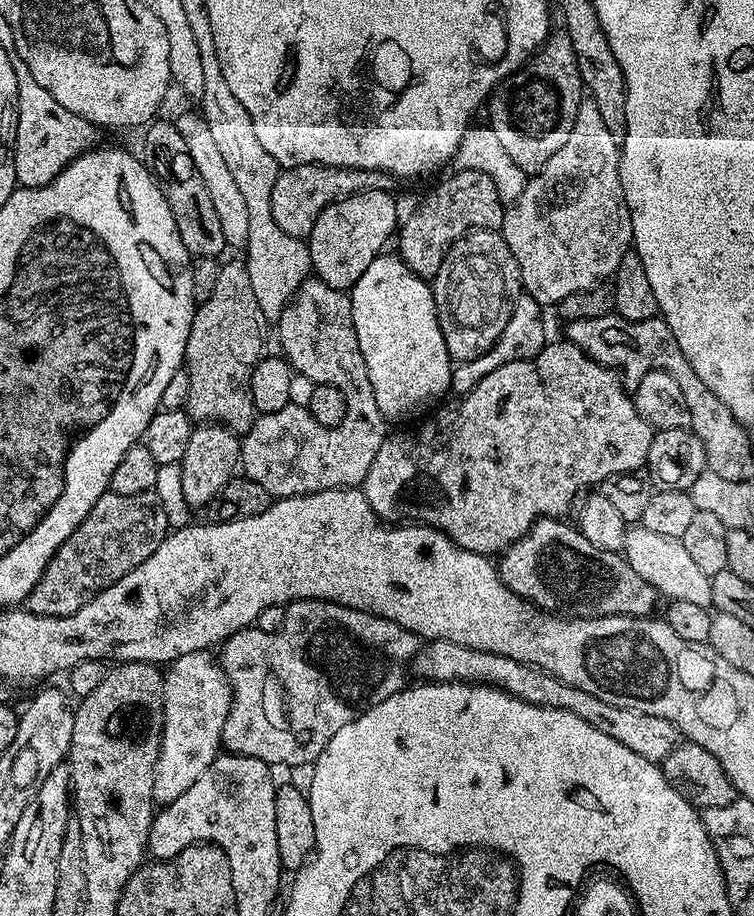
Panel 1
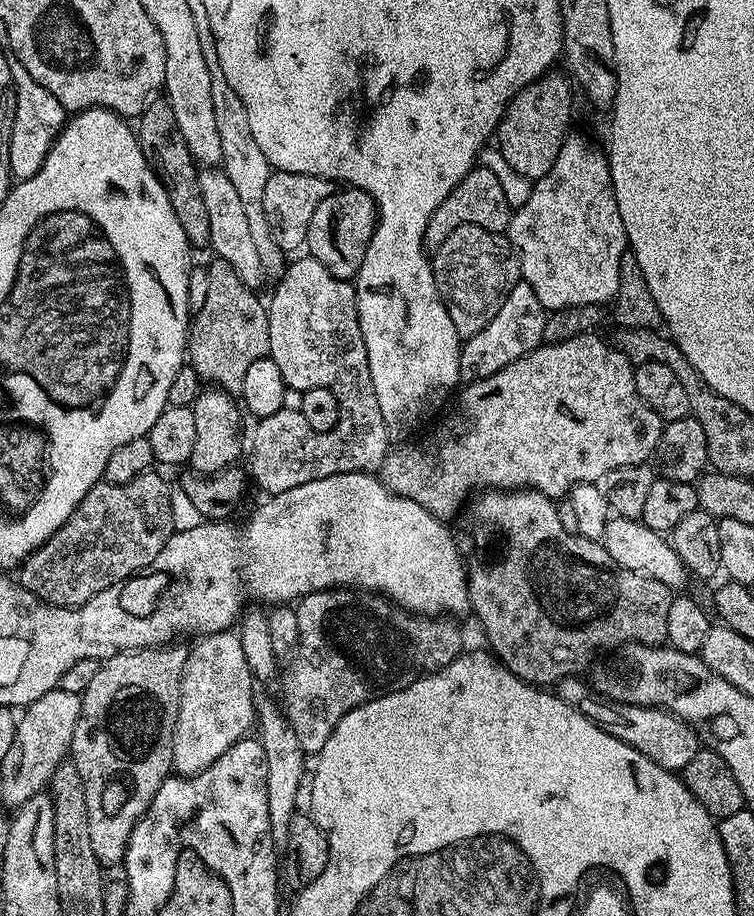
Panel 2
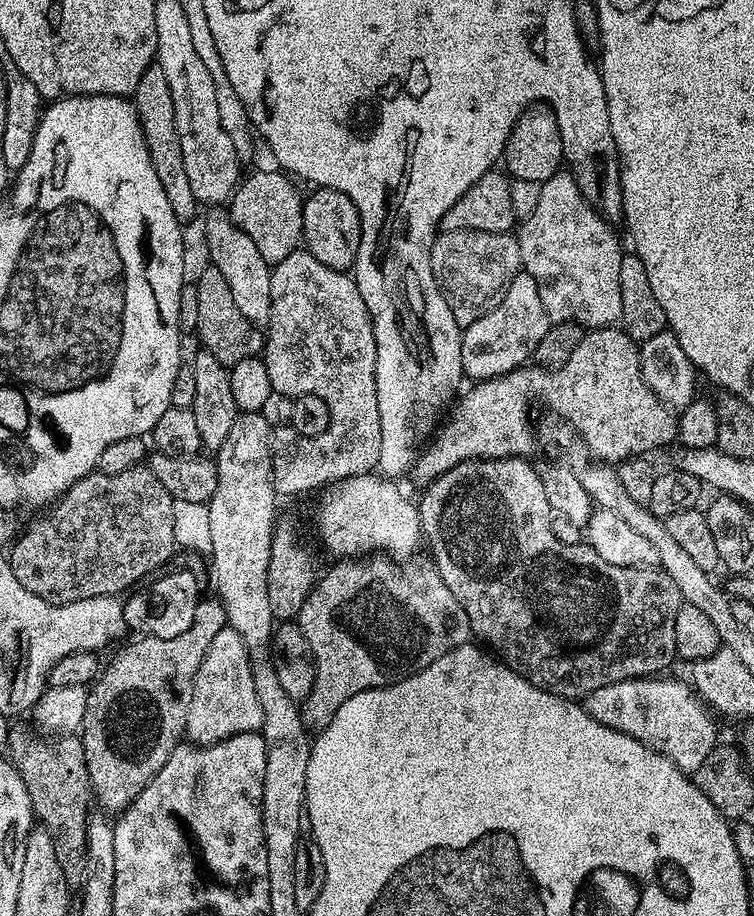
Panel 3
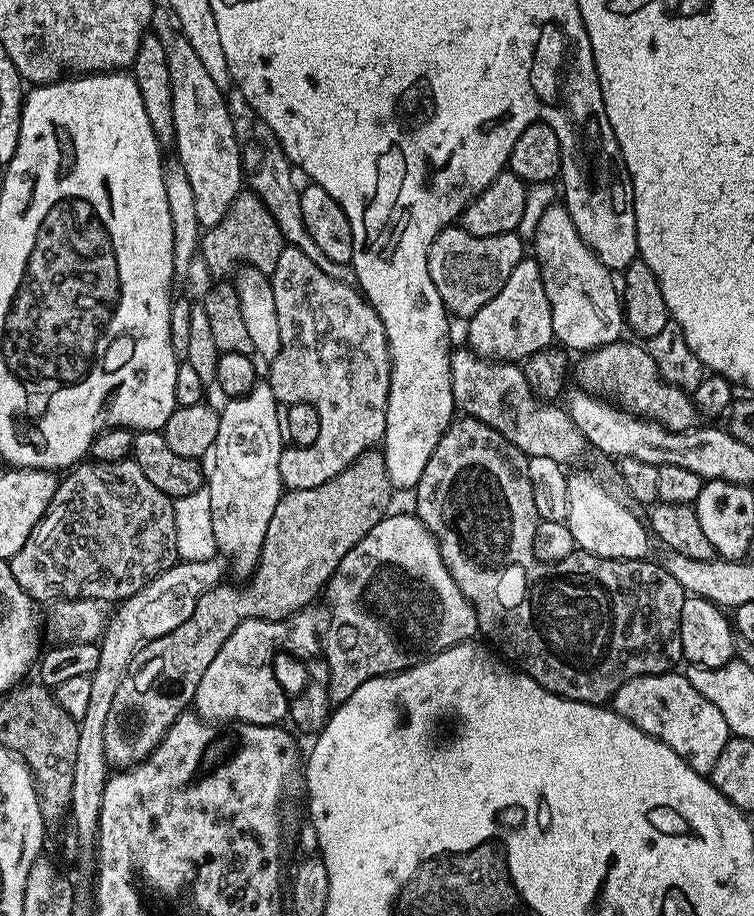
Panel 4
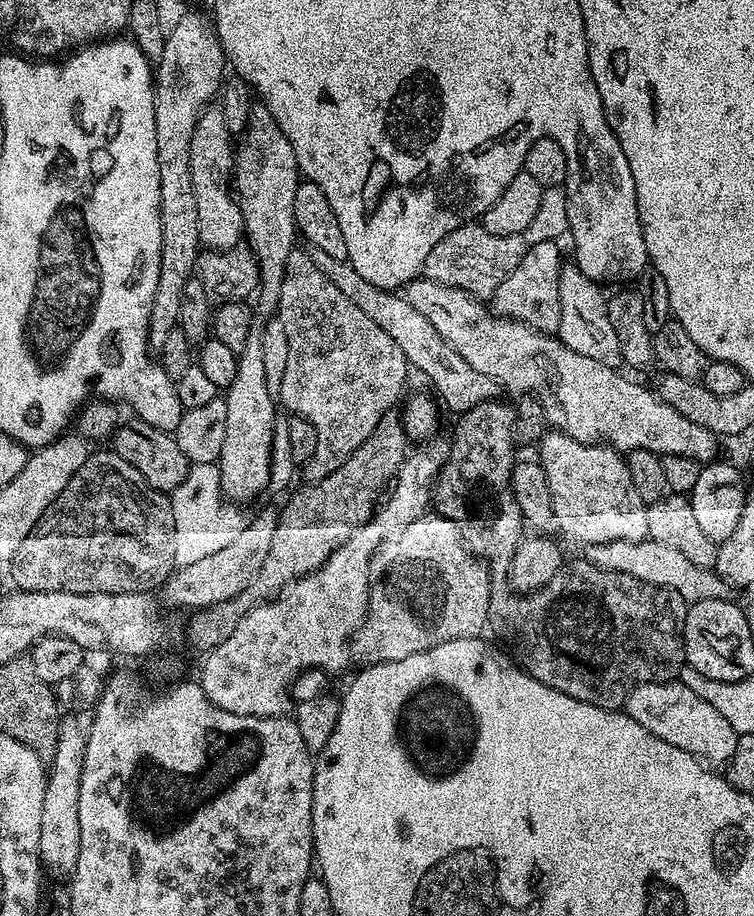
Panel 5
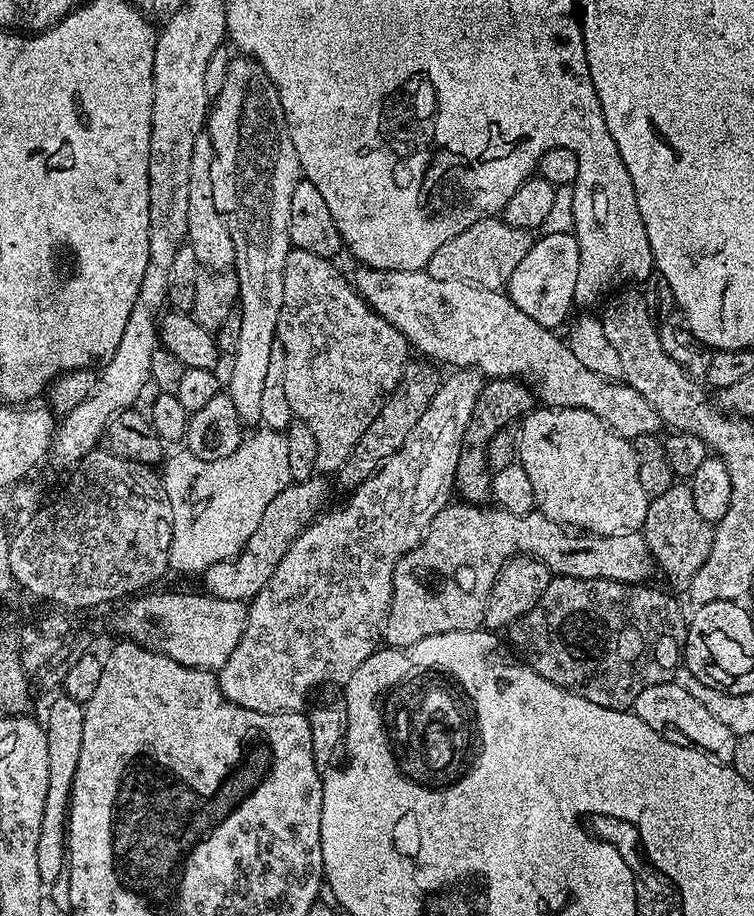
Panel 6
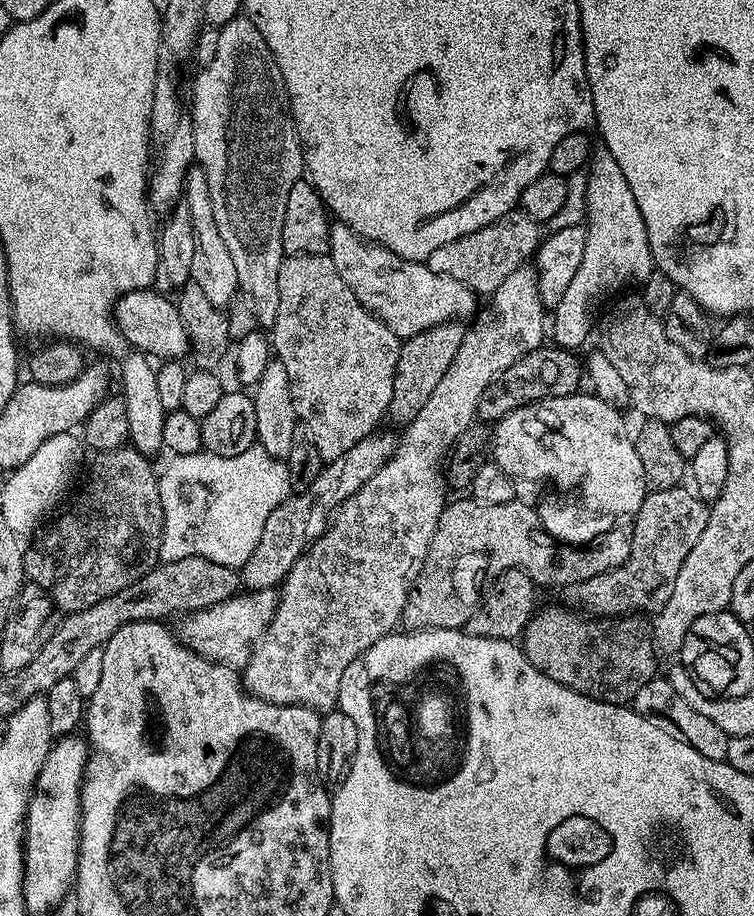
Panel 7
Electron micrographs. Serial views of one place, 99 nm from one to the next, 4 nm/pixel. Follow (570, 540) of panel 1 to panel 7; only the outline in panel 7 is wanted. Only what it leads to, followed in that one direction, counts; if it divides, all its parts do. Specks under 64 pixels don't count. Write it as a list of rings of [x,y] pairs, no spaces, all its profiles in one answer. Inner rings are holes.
[[[541,346],[533,352],[527,352],[514,366],[502,370],[490,386],[482,392],[482,398],[478,398],[477,417],[484,422],[501,420],[506,414],[518,410],[522,406],[532,403],[534,400],[545,400],[555,396],[574,396],[581,391],[580,380],[585,379],[586,368],[575,351],[559,346]],[[541,607],[535,613],[525,626],[522,635],[524,656],[539,672],[546,674],[546,678],[554,678],[554,682],[588,696],[591,700],[601,700],[607,704],[631,705],[638,690],[642,690],[642,686],[646,686],[646,682],[650,682],[657,675],[658,649],[649,621],[647,624],[644,621],[647,619],[636,614],[619,618],[589,618],[571,607],[568,608]]]

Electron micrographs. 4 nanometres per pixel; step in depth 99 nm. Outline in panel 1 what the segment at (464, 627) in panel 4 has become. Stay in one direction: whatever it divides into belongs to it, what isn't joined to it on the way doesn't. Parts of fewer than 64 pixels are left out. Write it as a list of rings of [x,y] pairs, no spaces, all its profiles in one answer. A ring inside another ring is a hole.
[[[293,600],[291,604],[285,607],[284,624],[278,631],[267,632],[255,626],[243,628],[219,645],[220,669],[226,674],[226,678],[232,687],[232,705],[230,706],[230,714],[224,723],[223,747],[229,753],[238,756],[253,756],[262,762],[266,762],[269,766],[277,766],[276,764],[291,766],[293,764],[311,764],[315,762],[322,754],[322,750],[326,750],[330,738],[334,738],[334,734],[338,734],[338,730],[342,730],[342,726],[354,722],[354,718],[358,718],[370,706],[374,706],[404,689],[406,686],[404,675],[409,675],[411,662],[421,647],[420,637],[415,636],[410,630],[398,626],[398,622],[390,622],[381,616],[347,608],[329,600]]]

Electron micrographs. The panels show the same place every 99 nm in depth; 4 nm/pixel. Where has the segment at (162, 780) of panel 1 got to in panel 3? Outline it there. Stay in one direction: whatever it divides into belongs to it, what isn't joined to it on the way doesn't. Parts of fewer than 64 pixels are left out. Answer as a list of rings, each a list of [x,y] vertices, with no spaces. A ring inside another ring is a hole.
[[[226,626],[218,630],[214,642],[210,642],[206,650],[206,658],[202,658],[202,666],[198,666],[198,674],[194,678],[194,698],[190,698],[184,727],[187,739],[197,746],[216,744],[234,734],[260,732],[263,726],[262,702],[258,700],[258,690],[254,688],[246,642],[242,642],[238,630]]]

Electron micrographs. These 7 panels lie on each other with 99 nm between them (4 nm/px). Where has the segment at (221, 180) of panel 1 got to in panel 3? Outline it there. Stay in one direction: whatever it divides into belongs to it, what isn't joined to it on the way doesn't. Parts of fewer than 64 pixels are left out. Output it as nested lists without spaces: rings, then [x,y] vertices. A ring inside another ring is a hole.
[[[213,207],[209,212],[212,213],[204,220],[204,240],[208,243],[208,256],[212,259],[209,260],[211,267],[222,270],[222,278],[226,278],[238,310],[242,310],[242,314],[250,318],[252,324],[267,325],[271,308],[272,268],[264,261],[262,254],[258,254],[258,246],[254,246],[254,238],[243,232],[223,207]]]

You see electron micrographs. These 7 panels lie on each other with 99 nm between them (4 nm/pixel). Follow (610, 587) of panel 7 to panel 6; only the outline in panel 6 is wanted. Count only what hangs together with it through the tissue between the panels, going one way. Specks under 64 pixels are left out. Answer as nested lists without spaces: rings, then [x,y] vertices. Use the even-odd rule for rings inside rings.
[[[674,482],[666,494],[658,494],[648,501],[642,535],[655,567],[659,571],[661,568],[672,580],[687,582],[692,579],[710,554],[713,531],[713,525],[702,518],[702,514],[698,514],[698,505],[687,483]]]

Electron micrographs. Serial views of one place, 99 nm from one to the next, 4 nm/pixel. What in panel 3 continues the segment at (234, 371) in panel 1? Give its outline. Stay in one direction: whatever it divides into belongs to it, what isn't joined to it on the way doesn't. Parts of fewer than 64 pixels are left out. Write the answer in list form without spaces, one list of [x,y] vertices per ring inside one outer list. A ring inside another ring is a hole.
[[[211,266],[205,268],[205,272],[194,280],[199,305],[198,324],[194,332],[204,343],[201,344],[203,351],[214,354],[218,362],[229,366],[242,362],[242,358],[260,356],[265,345],[265,333],[252,324],[250,318],[242,314],[242,310],[238,310],[234,294],[230,291],[226,278],[222,278],[222,270]]]

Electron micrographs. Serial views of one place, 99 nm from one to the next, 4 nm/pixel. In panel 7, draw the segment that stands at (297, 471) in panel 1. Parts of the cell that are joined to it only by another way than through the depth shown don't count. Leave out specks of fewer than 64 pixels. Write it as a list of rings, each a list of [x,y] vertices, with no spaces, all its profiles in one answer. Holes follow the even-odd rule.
[[[289,255],[284,259],[278,270],[278,318],[270,329],[270,348],[280,359],[282,366],[286,366],[286,374],[290,378],[290,394],[294,398],[299,423],[303,427],[304,424],[308,427],[307,435],[314,442],[314,446],[318,446],[318,454],[325,462],[336,460],[342,454],[346,454],[350,450],[350,446],[358,446],[358,442],[362,442],[362,438],[371,436],[381,427],[380,419],[383,421],[387,417],[390,398],[394,394],[394,374],[398,366],[401,343],[401,337],[390,331],[373,312],[368,310],[365,304],[358,302],[354,290],[350,290],[350,286],[346,286],[346,282],[342,282],[342,274],[338,274],[338,270],[334,270],[334,262],[328,255]]]

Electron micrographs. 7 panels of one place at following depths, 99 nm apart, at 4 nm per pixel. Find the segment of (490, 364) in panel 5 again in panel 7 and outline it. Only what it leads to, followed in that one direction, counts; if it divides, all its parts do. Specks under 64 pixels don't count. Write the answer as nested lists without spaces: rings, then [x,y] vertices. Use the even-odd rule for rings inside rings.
[[[345,224],[331,225],[326,255],[334,262],[334,270],[342,274],[342,282],[354,290],[358,302],[365,304],[398,337],[407,338],[439,324],[464,322],[476,312],[477,293],[465,284],[430,270],[427,263],[404,260],[381,244],[362,239]]]

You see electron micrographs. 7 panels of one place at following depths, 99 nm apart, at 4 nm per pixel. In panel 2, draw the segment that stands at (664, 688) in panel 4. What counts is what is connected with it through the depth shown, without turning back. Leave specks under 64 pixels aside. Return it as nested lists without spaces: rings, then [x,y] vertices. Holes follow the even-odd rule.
[[[576,676],[562,678],[554,685],[555,695],[565,700],[567,704],[575,704],[576,709],[582,715],[594,721],[606,734],[626,742],[626,746],[634,746],[634,750],[638,750],[638,754],[646,754],[646,758],[650,758],[650,762],[662,766],[662,770],[677,774],[683,773],[684,768],[690,766],[690,758],[694,758],[694,754],[702,751],[700,735],[685,720],[679,720],[672,712],[668,712],[664,708],[651,708],[650,706],[638,706],[637,704],[620,704],[617,700],[605,700],[599,694],[587,694],[588,696],[584,696],[579,700],[576,698],[576,682],[578,682]]]

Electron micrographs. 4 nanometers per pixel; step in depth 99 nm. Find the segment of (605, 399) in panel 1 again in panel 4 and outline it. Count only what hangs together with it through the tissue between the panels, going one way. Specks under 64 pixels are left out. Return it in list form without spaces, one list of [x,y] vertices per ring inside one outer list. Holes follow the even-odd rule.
[[[621,338],[596,348],[593,352],[583,353],[579,360],[576,376],[580,379],[577,380],[579,387],[584,391],[611,398],[620,407],[627,408],[637,416],[656,420],[663,428],[675,432],[689,432],[691,428],[701,423],[702,413],[696,407],[691,395],[683,392],[678,386],[666,382],[662,374],[658,374],[658,366],[654,366],[654,358],[650,358],[643,343]]]

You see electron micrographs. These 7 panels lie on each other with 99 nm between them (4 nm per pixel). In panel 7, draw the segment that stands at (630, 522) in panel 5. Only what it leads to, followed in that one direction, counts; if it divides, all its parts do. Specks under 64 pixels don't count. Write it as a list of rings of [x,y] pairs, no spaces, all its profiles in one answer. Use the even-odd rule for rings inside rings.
[[[595,394],[584,395],[534,400],[495,421],[490,443],[491,459],[511,478],[516,486],[517,497],[539,497],[544,492],[544,484],[557,484],[560,488],[577,488],[581,496],[579,499],[593,512],[604,513],[613,518],[635,517],[650,489],[646,474],[642,474],[642,462],[638,459],[633,433],[630,428],[628,432],[623,418],[620,417],[623,416],[621,409],[615,404],[607,404]]]

